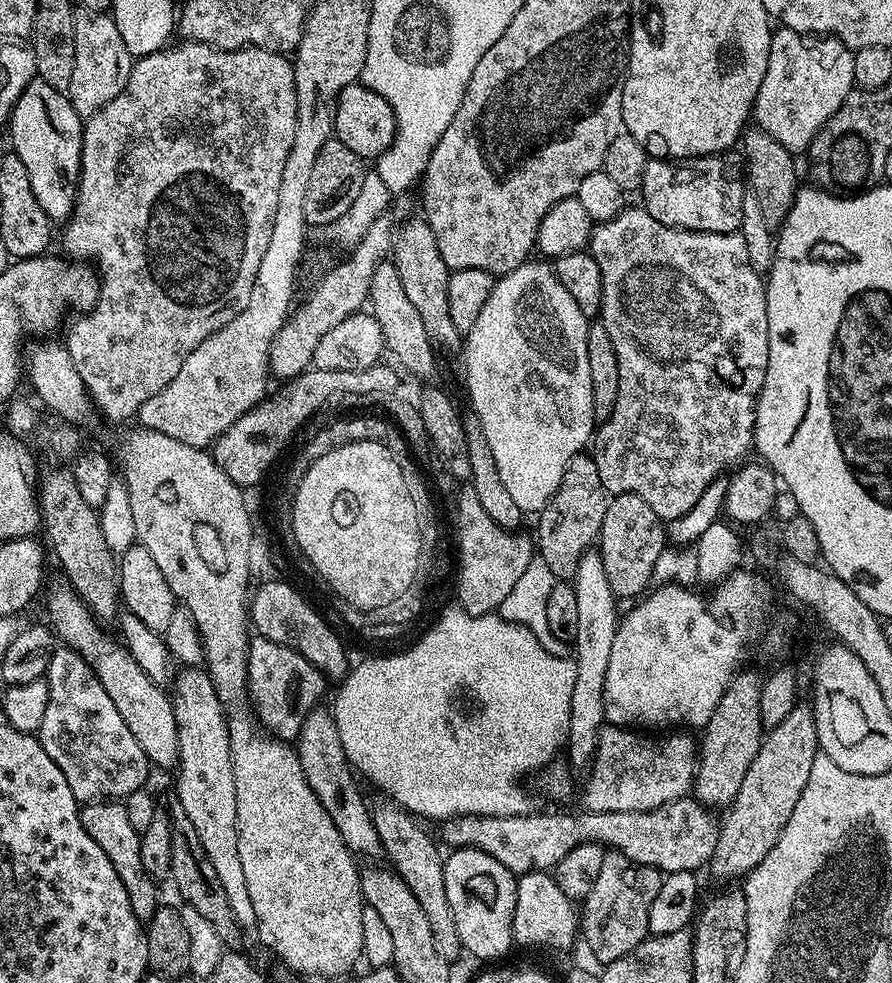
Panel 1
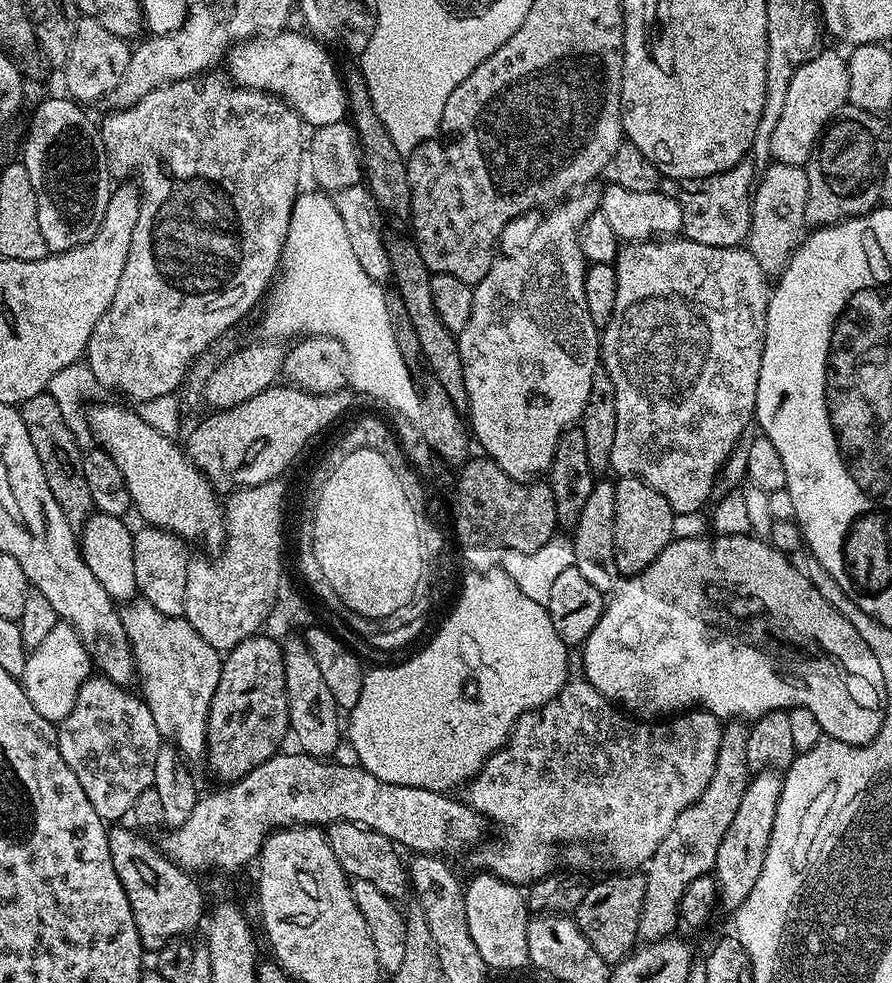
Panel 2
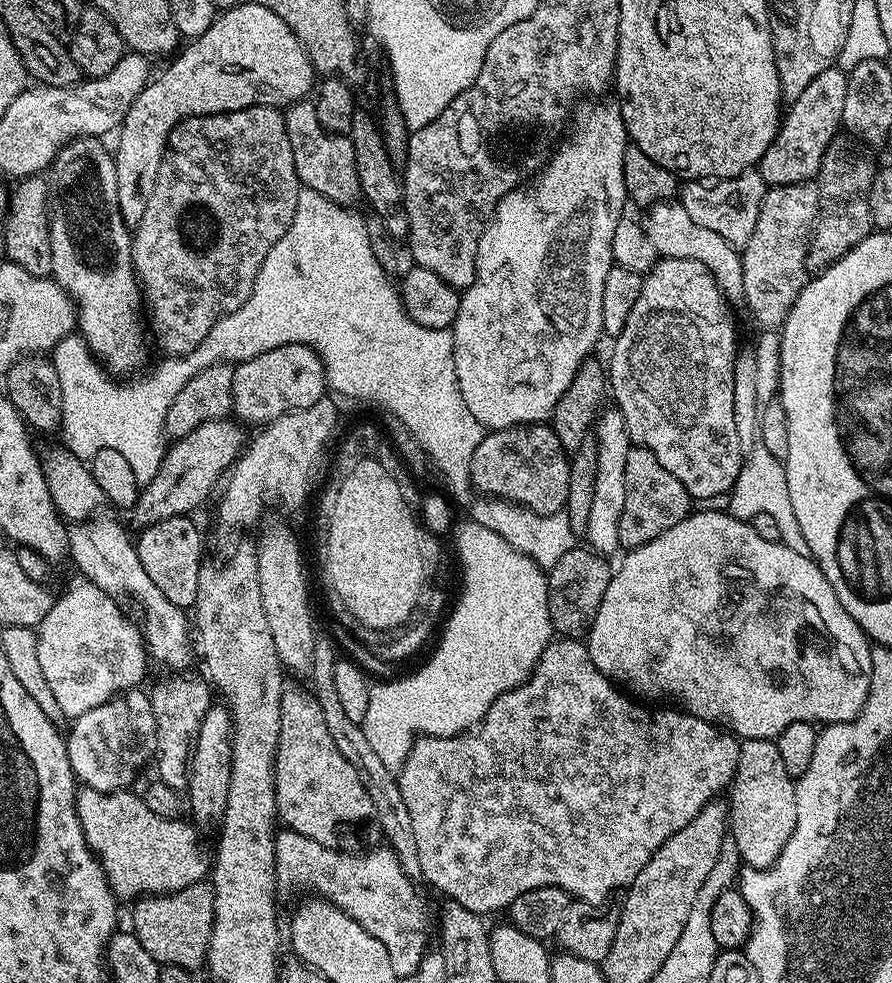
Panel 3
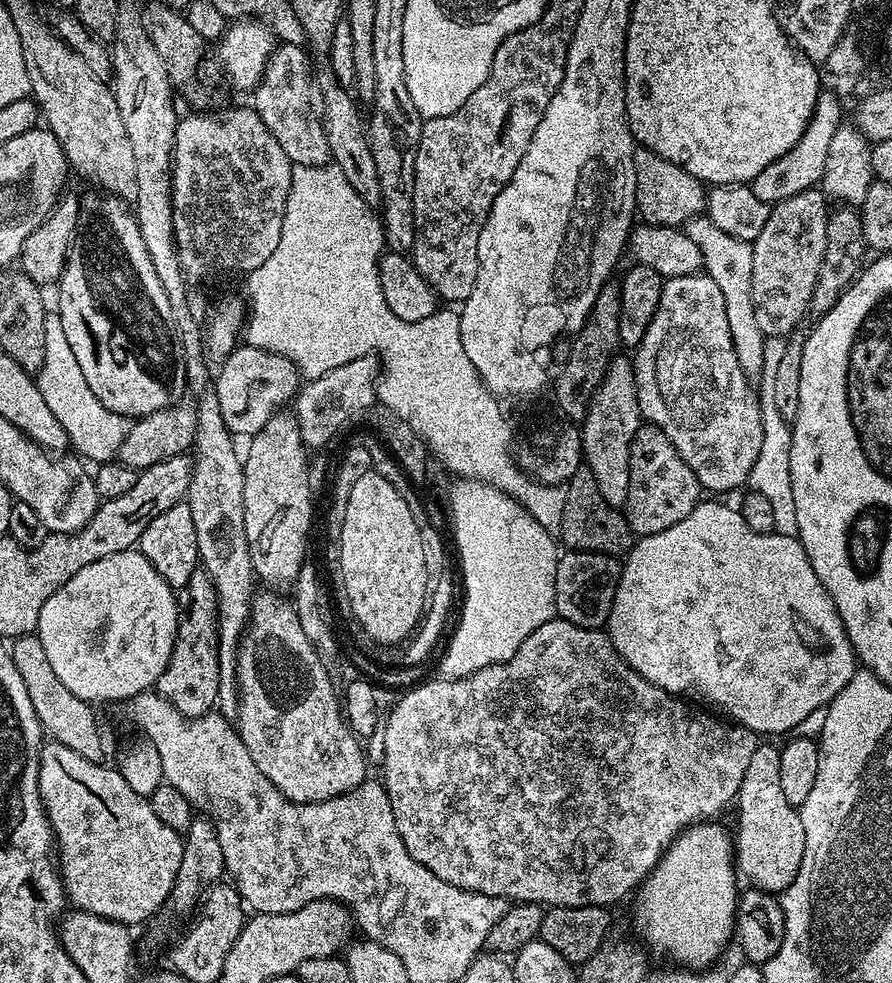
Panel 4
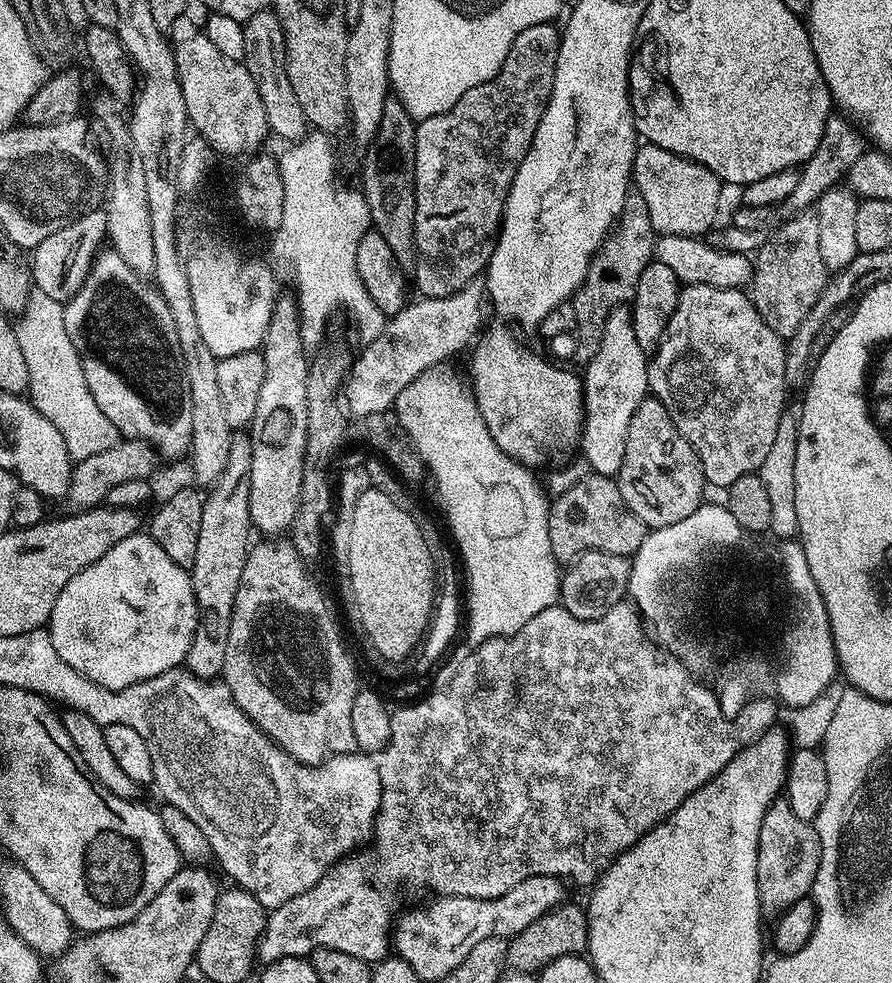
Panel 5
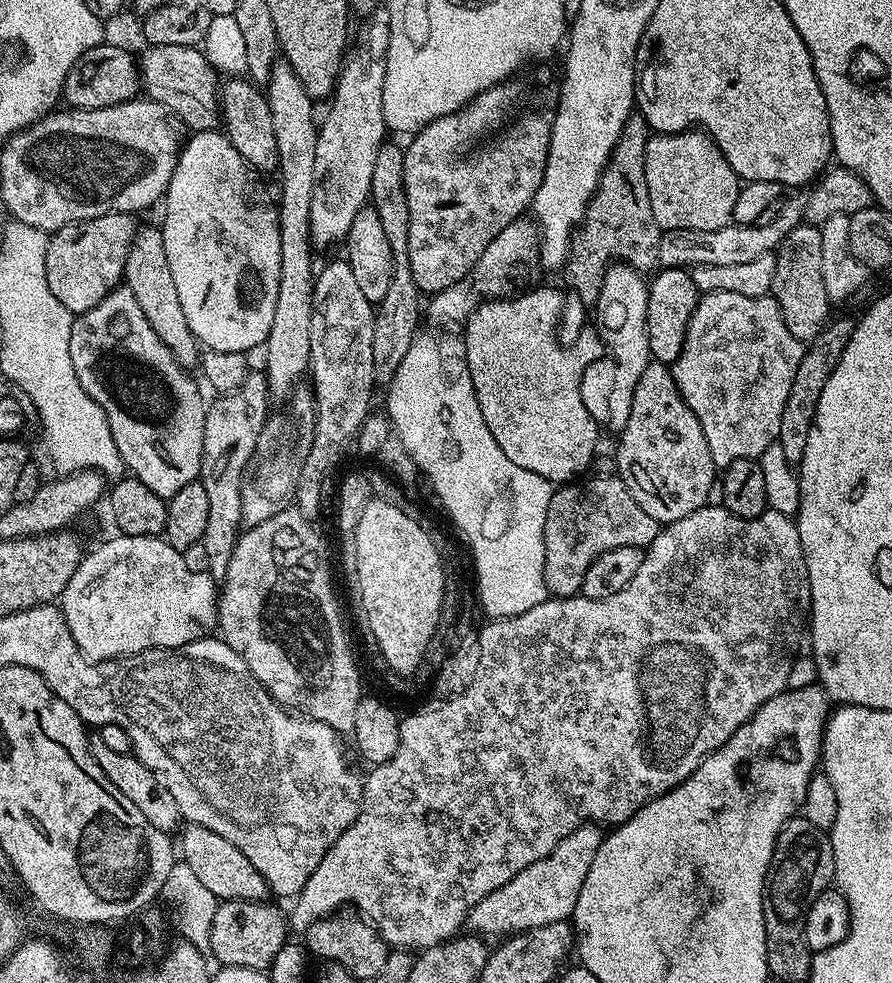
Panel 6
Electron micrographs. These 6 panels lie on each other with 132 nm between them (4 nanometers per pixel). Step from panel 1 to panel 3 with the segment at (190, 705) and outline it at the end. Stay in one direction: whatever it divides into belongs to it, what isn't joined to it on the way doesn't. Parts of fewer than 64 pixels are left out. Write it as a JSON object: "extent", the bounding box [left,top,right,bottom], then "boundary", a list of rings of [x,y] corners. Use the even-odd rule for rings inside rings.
{"extent":[70,524,194,670],"boundary":[[[100,524],[97,526],[97,528],[84,528],[88,526],[80,526],[77,528],[80,528],[77,530],[77,532],[73,531],[70,536],[70,544],[71,547],[74,549],[74,556],[76,552],[76,560],[78,563],[80,563],[80,568],[82,571],[84,571],[83,575],[87,577],[87,579],[91,580],[93,584],[97,584],[98,587],[100,587],[103,592],[109,592],[111,596],[120,598],[123,597],[123,592],[128,593],[128,596],[130,599],[133,600],[134,603],[137,604],[138,607],[140,607],[140,616],[142,619],[144,619],[144,624],[142,623],[142,635],[144,638],[144,642],[147,649],[147,655],[151,657],[151,659],[154,661],[154,659],[157,660],[160,664],[165,664],[168,668],[174,668],[170,670],[184,670],[187,668],[184,668],[187,666],[188,663],[191,662],[192,656],[194,660],[194,640],[193,637],[190,635],[190,620],[188,617],[188,620],[186,617],[185,609],[179,608],[178,606],[174,606],[174,602],[170,602],[170,598],[166,598],[166,594],[162,594],[162,590],[158,590],[158,586],[154,586],[154,582],[150,582],[150,574],[146,574],[146,570],[142,570],[142,562],[138,558],[138,554],[136,553],[135,547],[128,546],[128,548],[119,548],[118,545],[112,544],[112,528],[108,524]]]}

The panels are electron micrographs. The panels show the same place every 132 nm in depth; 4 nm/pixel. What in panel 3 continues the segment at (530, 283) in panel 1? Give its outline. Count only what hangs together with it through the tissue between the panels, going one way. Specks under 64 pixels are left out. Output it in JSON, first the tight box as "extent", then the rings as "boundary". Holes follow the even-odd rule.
{"extent":[450,104,630,430],"boundary":[[[584,104],[578,108],[570,116],[572,137],[559,141],[558,147],[539,169],[540,177],[533,182],[532,189],[529,192],[513,190],[497,202],[491,220],[484,225],[484,232],[480,235],[474,282],[470,287],[463,289],[458,314],[450,329],[454,342],[454,370],[458,378],[458,390],[462,390],[462,402],[466,402],[466,410],[470,410],[470,414],[474,414],[474,418],[478,418],[478,422],[488,430],[515,428],[518,424],[539,424],[547,421],[559,398],[574,381],[576,371],[589,357],[588,351],[602,340],[602,286],[606,284],[606,274],[614,266],[614,226],[618,226],[623,213],[620,211],[623,210],[624,204],[626,205],[624,152],[630,147],[630,141],[624,128],[624,119],[620,117],[619,107],[607,108],[604,104],[596,104],[591,108],[590,105]],[[598,184],[608,186],[608,206],[604,212],[598,214],[598,230],[594,232],[606,228],[608,234],[606,258],[602,248],[592,248],[586,264],[586,282],[592,298],[568,300],[568,310],[532,310],[534,302],[530,302],[532,298],[528,298],[530,282],[534,282],[536,278],[542,252],[546,248],[552,226],[558,220],[558,212],[570,212],[580,200],[584,200],[586,194],[594,192],[594,186]]]}

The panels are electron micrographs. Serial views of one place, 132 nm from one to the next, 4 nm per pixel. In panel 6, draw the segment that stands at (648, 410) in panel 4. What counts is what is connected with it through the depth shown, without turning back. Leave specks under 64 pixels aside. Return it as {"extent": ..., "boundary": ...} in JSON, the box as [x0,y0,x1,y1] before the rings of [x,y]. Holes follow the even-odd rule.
{"extent":[671,291,805,470],"boundary":[[[714,291],[697,299],[682,340],[684,353],[677,358],[676,364],[671,365],[671,370],[681,396],[692,407],[692,413],[702,426],[702,434],[706,434],[717,469],[723,470],[738,458],[758,458],[767,447],[777,443],[784,408],[789,407],[790,390],[797,387],[794,374],[798,374],[798,362],[802,362],[805,349],[802,340],[800,344],[794,335],[784,321],[780,304],[771,295],[747,296]]]}

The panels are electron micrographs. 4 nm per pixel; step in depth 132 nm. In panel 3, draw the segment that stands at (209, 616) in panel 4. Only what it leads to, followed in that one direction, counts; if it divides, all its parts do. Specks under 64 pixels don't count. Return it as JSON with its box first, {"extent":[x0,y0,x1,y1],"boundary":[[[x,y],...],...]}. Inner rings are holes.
{"extent":[151,674,214,790],"boundary":[[[174,674],[161,682],[156,689],[151,689],[152,709],[154,710],[154,726],[156,727],[156,751],[154,765],[158,778],[168,786],[177,790],[187,789],[188,775],[192,766],[192,752],[199,736],[199,727],[206,717],[207,710],[214,704],[213,693],[207,679],[199,680],[188,674]]]}

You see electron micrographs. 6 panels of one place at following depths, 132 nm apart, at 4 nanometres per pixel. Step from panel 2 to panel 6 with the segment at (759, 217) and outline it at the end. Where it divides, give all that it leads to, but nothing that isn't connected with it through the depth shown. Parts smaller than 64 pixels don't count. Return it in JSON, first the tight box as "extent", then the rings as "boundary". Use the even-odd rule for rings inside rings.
{"extent":[771,223,830,329],"boundary":[[[800,223],[775,249],[776,269],[772,278],[771,295],[780,304],[784,321],[793,329],[823,325],[828,316],[828,292],[830,286],[822,274],[822,234],[819,227]]]}

